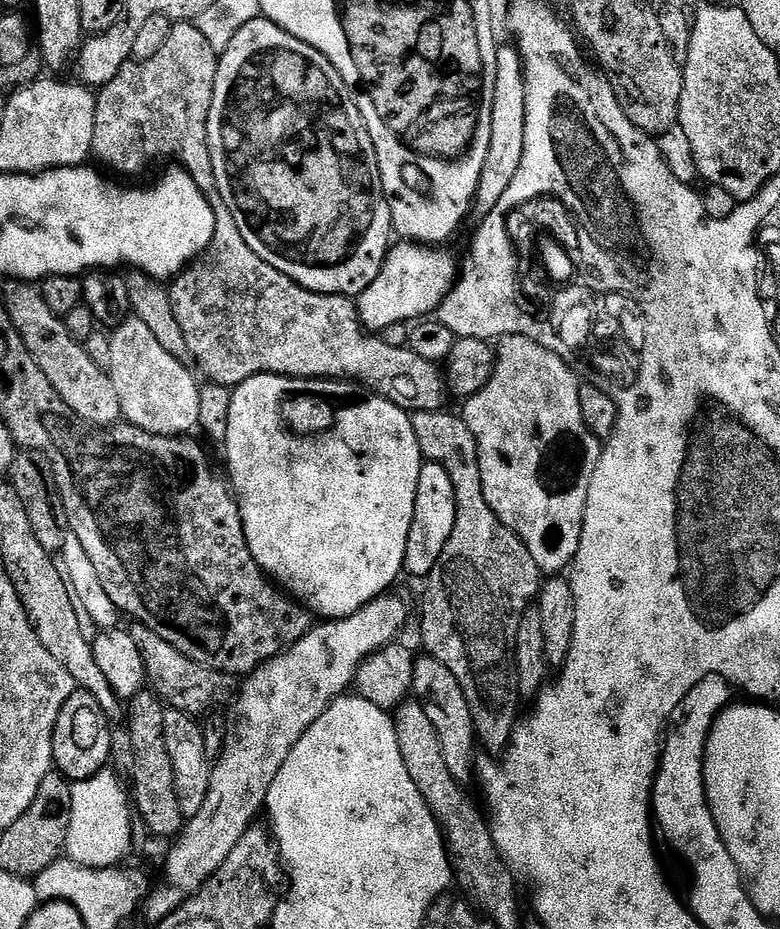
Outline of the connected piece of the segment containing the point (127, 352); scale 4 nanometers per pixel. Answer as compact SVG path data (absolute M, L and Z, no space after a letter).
M135 318L123 321L111 334L112 341L108 344L107 371L114 382L114 390L118 390L121 417L136 428L146 430L150 434L159 436L186 436L195 433L195 428L200 424L200 411L204 404L200 401L200 388L192 377L192 372L185 361L174 358L158 338L154 338L146 322Z

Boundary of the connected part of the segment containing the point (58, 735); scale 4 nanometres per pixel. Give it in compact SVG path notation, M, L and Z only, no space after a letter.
M82 689L67 700L55 724L52 742L52 760L55 769L71 783L89 780L105 769L112 750L111 725L101 710L99 702Z

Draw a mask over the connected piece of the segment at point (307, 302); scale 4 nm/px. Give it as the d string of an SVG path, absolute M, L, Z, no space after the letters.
M176 24L169 30L164 45L149 60L124 64L117 76L101 87L96 96L92 143L95 159L128 176L146 171L159 160L172 160L168 162L175 162L191 174L214 210L216 221L210 246L175 277L168 288L174 318L178 318L178 326L182 326L182 338L186 338L189 357L193 361L196 359L201 370L216 384L235 386L246 382L246 378L262 374L293 376L299 380L346 380L378 393L409 414L441 411L445 407L446 376L435 363L419 357L407 346L399 348L379 340L376 337L379 335L369 334L355 299L306 290L286 274L274 270L270 262L262 262L262 258L246 246L246 238L242 238L242 230L238 230L238 222L234 222L234 214L230 214L230 206L226 206L226 198L222 198L218 190L214 162L210 158L208 119L217 63L217 49L212 49L202 29L192 24Z

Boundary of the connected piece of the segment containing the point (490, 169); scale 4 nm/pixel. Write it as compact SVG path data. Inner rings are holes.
M497 47L498 74L494 86L494 106L492 107L492 133L490 134L490 154L486 154L486 166L482 166L482 178L476 191L474 212L477 217L490 215L500 208L502 194L514 182L518 166L522 166L522 150L526 142L526 86L524 85L524 63L515 47Z

